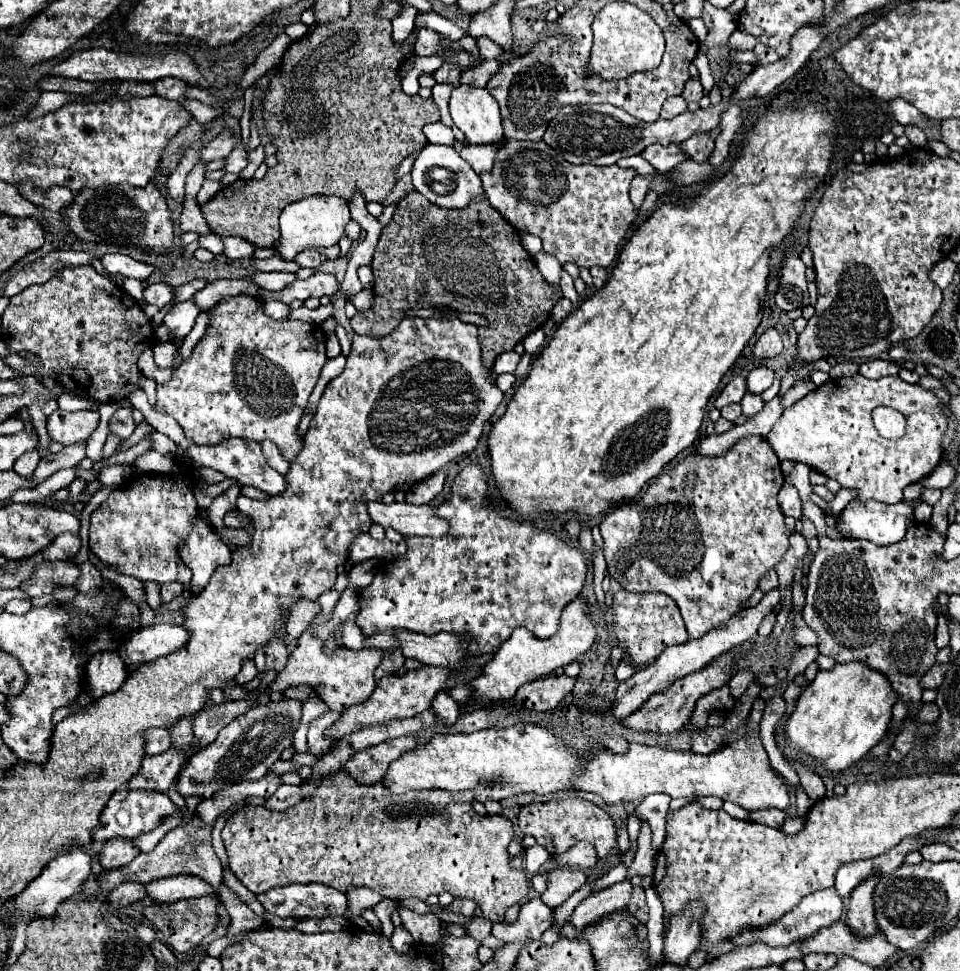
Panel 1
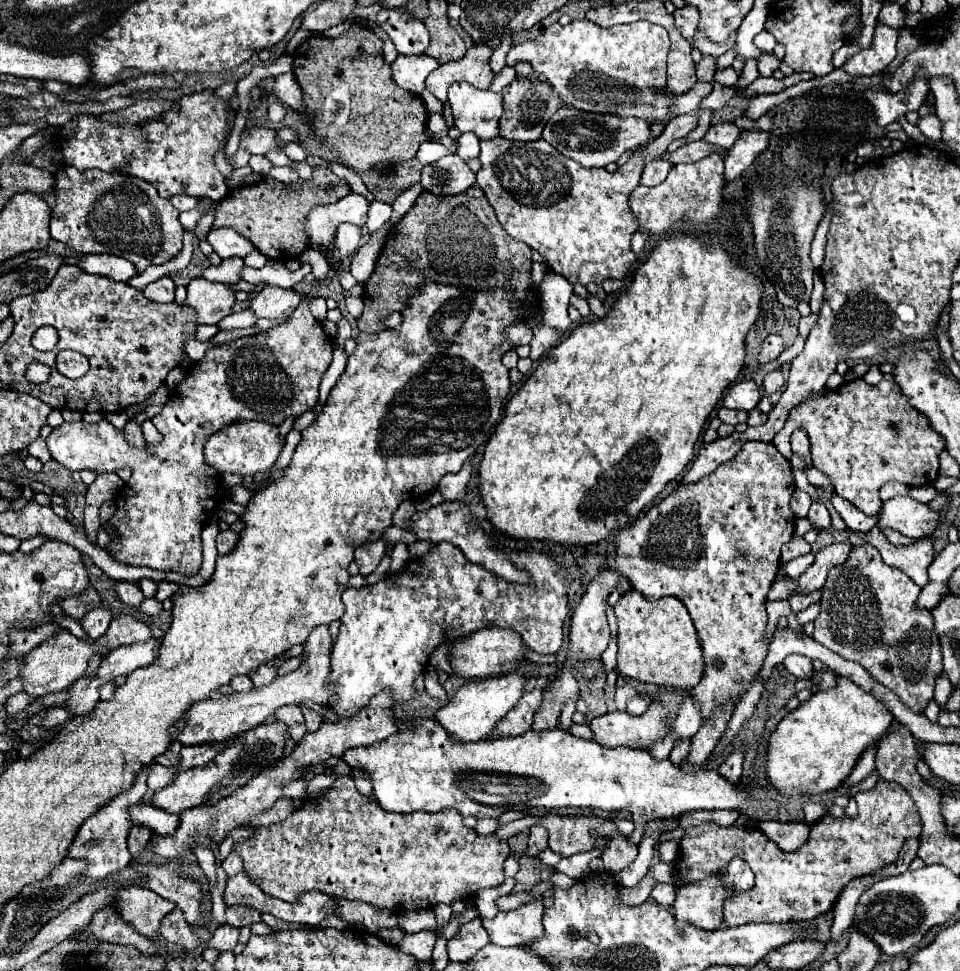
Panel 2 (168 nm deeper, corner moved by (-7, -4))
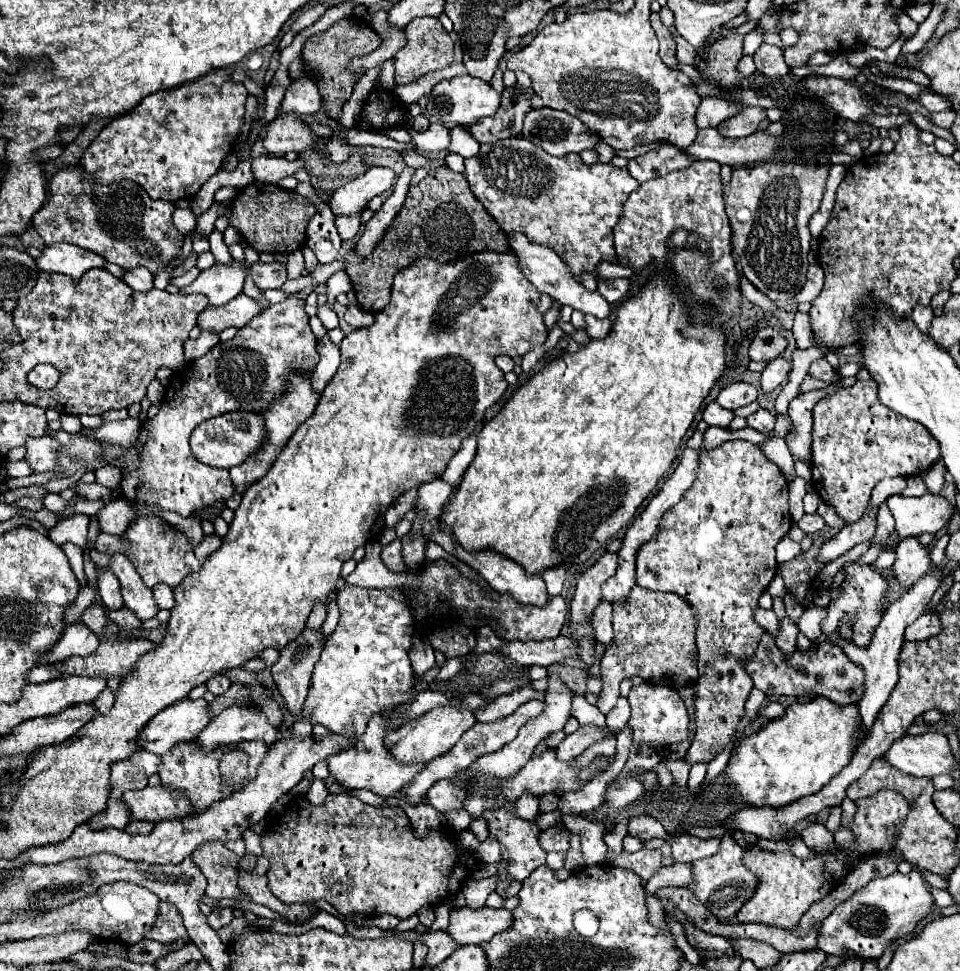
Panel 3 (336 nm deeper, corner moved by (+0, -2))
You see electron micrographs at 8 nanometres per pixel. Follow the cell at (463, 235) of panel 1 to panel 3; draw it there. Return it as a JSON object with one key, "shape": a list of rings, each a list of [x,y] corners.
{"shape":[[[442,166],[408,190],[404,206],[370,256],[358,256],[354,250],[344,256],[344,270],[356,292],[358,306],[366,312],[378,312],[388,304],[392,278],[402,266],[410,266],[420,256],[452,262],[480,250],[506,252],[510,248],[506,248],[506,236],[496,220],[482,208],[482,204],[478,204],[478,200],[474,200],[464,174]]]}

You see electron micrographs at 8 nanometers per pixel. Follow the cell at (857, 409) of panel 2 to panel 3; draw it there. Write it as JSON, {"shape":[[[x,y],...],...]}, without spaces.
{"shape":[[[858,380],[854,386],[838,388],[834,394],[824,396],[814,408],[814,430],[812,430],[812,486],[818,496],[834,506],[836,514],[846,522],[856,522],[866,510],[866,500],[872,488],[886,476],[918,476],[926,472],[940,458],[938,442],[922,424],[898,416],[878,400],[878,384],[874,380]]]}

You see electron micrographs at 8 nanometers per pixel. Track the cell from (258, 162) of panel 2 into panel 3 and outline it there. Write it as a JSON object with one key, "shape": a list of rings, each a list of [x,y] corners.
{"shape":[[[272,156],[252,158],[254,178],[264,184],[278,184],[282,178],[294,176],[298,170],[306,170],[304,160],[300,158],[296,158],[294,162],[288,162],[286,158],[272,158]]]}

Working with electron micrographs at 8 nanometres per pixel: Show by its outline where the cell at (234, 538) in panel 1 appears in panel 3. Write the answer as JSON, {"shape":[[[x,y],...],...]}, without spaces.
{"shape":[[[212,534],[212,536],[204,536],[204,540],[202,540],[200,544],[194,546],[194,554],[198,556],[200,562],[206,562],[206,558],[208,558],[220,544],[222,544],[222,540],[220,540],[216,534]]]}

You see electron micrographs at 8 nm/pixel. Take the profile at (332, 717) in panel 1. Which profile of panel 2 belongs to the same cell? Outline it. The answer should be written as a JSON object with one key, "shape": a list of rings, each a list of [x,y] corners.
{"shape":[[[301,708],[301,710],[303,710],[303,716],[305,716],[305,722],[307,722],[307,730],[317,732],[321,728],[321,724],[323,724],[323,718],[317,712],[309,710],[309,708]]]}

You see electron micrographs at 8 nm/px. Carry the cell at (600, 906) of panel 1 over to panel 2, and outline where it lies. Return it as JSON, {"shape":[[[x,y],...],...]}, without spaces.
{"shape":[[[645,876],[645,878],[643,878],[637,886],[633,886],[633,888],[621,886],[617,898],[619,898],[619,902],[625,904],[625,906],[639,906],[639,904],[643,904],[643,902],[649,898],[651,886],[655,886],[655,884],[657,884],[657,880]]]}

